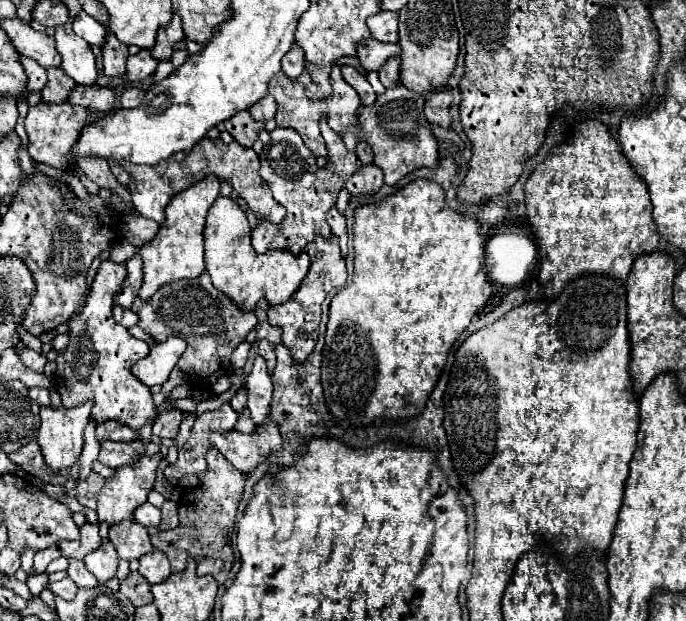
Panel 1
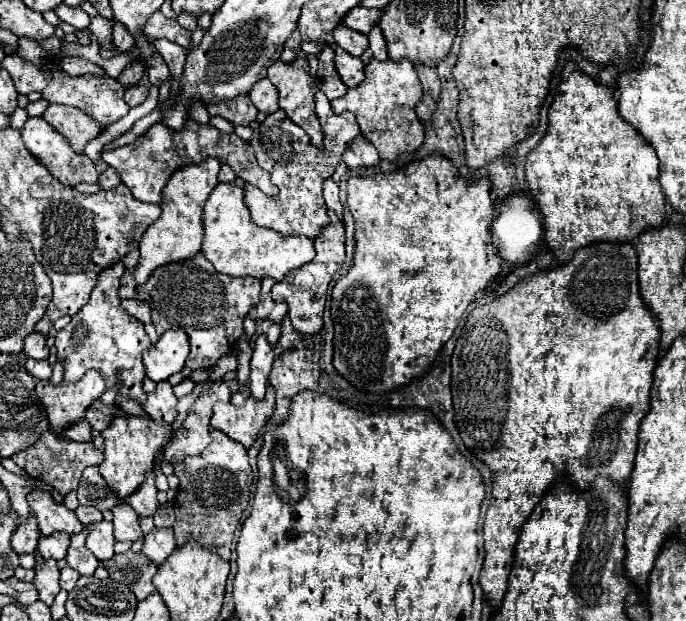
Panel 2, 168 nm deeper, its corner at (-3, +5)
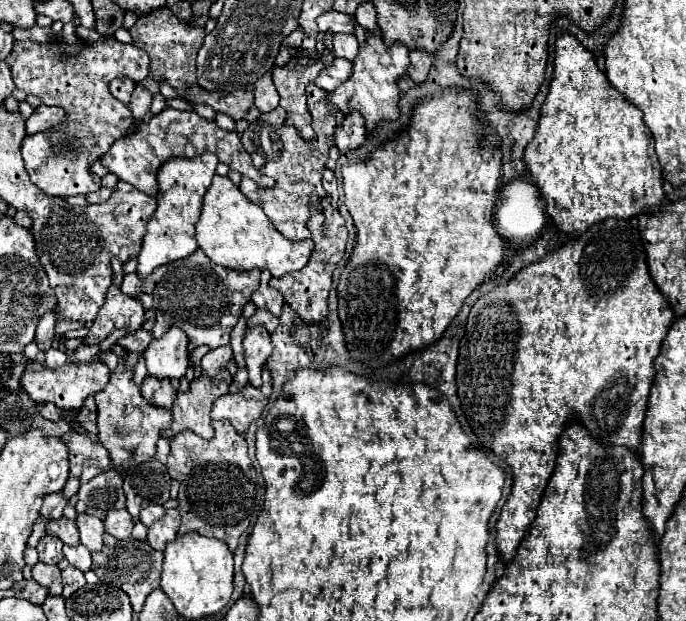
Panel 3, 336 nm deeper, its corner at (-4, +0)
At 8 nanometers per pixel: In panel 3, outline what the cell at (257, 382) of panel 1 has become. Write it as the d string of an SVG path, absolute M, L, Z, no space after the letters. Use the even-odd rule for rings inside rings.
M258 325L258 327L246 331L244 351L246 351L246 369L250 373L250 385L252 387L262 387L260 373L262 373L268 357L272 355L270 333L266 331L264 325Z

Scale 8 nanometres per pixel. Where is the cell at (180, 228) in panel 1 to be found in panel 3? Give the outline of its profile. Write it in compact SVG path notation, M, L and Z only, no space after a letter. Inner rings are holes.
M202 153L198 159L180 159L174 157L164 163L164 167L158 171L158 209L156 215L146 225L146 235L142 239L142 251L138 255L138 277L148 277L156 267L166 265L170 261L182 259L192 255L198 249L196 237L194 237L194 225L200 219L202 201L204 195L216 175L218 157L212 153Z

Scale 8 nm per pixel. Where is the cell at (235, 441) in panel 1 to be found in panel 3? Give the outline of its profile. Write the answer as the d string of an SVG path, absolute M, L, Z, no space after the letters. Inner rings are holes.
M268 369L262 371L262 381L264 383L260 389L246 385L240 393L234 393L234 395L228 393L228 395L218 397L212 407L212 419L214 421L228 419L238 431L238 435L244 435L248 427L260 419L272 395L272 379L270 379Z

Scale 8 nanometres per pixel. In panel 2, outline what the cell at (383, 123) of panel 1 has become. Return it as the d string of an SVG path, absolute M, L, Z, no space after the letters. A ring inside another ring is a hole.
M371 58L365 66L365 82L363 86L349 88L345 96L331 100L335 112L353 112L357 116L357 124L365 138L379 150L381 158L393 160L403 152L415 152L425 138L425 130L421 120L415 114L415 106L421 100L421 82L417 72L409 60L393 62L393 60L375 60Z

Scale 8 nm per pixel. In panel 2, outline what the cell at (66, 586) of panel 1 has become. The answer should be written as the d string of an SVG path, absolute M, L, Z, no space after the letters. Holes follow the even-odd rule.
M65 566L63 570L61 570L61 588L65 588L67 592L71 592L73 590L73 586L75 586L75 582L79 580L79 572L77 570L73 570L71 566Z

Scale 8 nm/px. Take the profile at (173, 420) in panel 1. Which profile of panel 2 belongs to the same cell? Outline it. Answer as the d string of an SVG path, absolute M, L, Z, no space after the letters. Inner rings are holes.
M165 380L165 382L159 382L155 392L147 394L147 400L145 400L145 406L143 410L153 418L153 420L165 420L165 422L173 422L175 416L177 416L177 396L173 394L173 386Z

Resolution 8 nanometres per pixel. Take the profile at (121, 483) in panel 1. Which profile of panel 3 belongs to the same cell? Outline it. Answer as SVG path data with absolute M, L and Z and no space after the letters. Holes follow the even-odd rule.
M120 357L120 363L110 375L106 389L96 395L96 407L98 437L108 449L116 471L124 471L124 465L142 465L154 459L156 441L160 439L160 433L170 427L172 415L170 411L158 411L158 407L150 407L150 403L142 399L140 387L132 381L132 371L124 367L124 357Z

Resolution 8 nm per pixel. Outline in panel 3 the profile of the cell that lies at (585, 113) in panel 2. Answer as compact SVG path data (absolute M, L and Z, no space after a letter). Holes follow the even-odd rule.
M560 35L556 41L554 77L550 93L542 105L536 137L526 145L524 161L534 185L546 201L546 213L554 225L576 239L588 227L608 217L630 219L642 213L658 213L666 199L662 189L662 169L654 151L650 129L642 121L642 111L628 103L598 69L594 55L586 51L572 35Z

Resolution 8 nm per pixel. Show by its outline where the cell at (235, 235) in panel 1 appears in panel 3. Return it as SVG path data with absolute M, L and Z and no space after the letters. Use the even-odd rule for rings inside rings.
M220 175L214 177L204 197L202 215L196 223L196 241L216 265L226 269L230 267L234 271L270 271L272 277L284 277L286 273L302 269L314 251L314 243L310 239L288 241L284 235L280 235L266 213L248 201L228 177Z

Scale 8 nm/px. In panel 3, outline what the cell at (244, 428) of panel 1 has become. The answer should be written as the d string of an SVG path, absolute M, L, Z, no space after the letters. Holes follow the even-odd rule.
M238 369L238 373L234 375L234 381L230 385L230 393L238 393L248 385L248 371L246 369Z

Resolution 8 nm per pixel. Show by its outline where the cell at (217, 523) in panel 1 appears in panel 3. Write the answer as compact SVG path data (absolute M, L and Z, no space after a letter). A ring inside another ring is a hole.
M214 421L214 437L210 441L198 439L198 435L194 435L192 431L182 431L172 439L170 445L172 445L172 449L168 455L166 469L168 469L170 477L180 483L178 511L182 515L182 525L180 525L178 533L182 535L188 531L196 531L206 537L216 537L216 539L224 541L230 551L234 551L240 535L250 527L250 523L262 511L262 503L264 503L264 479L252 467L244 437L240 437L230 423Z

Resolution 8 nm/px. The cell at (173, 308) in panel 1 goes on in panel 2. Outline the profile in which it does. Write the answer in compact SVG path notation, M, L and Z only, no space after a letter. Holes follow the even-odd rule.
M199 252L193 258L163 264L153 270L145 284L133 288L131 298L151 306L153 324L159 336L169 328L185 330L191 344L187 368L209 370L221 356L235 348L235 342L243 334L243 318L259 302L259 292L259 278L229 278L227 274L217 274L213 264Z

